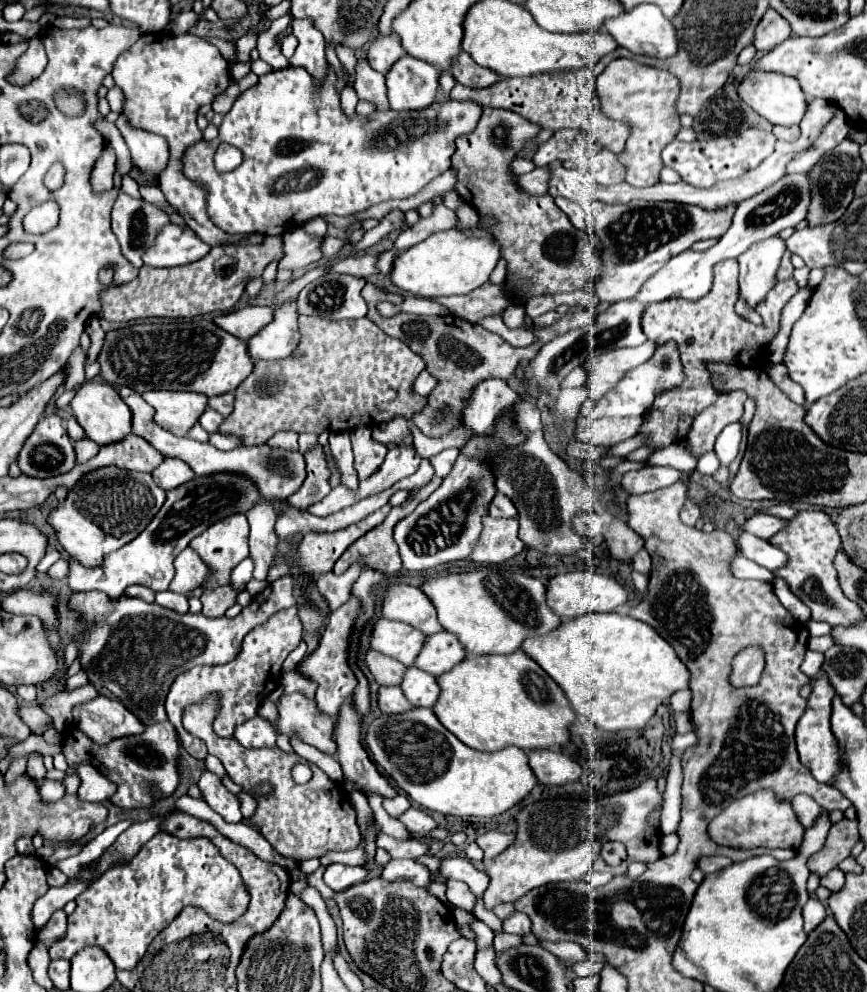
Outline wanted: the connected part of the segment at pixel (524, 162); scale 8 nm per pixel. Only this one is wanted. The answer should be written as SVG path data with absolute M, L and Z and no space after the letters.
M514 159L510 163L510 171L514 175L522 175L522 173L530 173L534 169L534 163L530 159Z

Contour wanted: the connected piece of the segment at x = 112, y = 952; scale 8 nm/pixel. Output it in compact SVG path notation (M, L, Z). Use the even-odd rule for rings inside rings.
M158 833L136 853L126 865L110 867L98 881L94 881L86 891L76 897L76 911L68 915L68 929L62 939L50 945L50 959L72 959L84 947L100 947L108 953L116 969L134 969L140 957L146 953L150 941L168 927L168 923L186 905L196 905L206 911L216 913L220 921L234 921L234 917L246 911L246 889L232 863L228 863L214 845L206 839L182 841L170 833Z

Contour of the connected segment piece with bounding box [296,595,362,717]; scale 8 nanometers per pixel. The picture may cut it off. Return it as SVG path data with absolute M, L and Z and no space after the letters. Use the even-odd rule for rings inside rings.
M350 597L346 605L342 605L340 609L336 609L330 617L328 617L328 623L326 623L326 629L322 633L322 639L320 639L320 645L314 649L314 653L306 655L296 671L300 675L304 675L306 679L314 681L318 687L316 687L316 707L320 713L324 715L330 715L330 717L336 717L338 715L338 709L342 707L342 701L346 701L354 687L358 685L350 665L348 665L348 649L350 649L350 635L352 635L352 627L358 619L358 613L360 613L360 599L358 597Z

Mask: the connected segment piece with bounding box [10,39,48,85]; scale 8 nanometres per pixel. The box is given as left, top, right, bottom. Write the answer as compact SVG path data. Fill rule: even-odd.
M36 39L36 43L32 43L28 51L18 59L16 71L10 75L10 81L18 85L26 85L32 79L36 79L46 69L46 65L48 65L48 57L44 45L40 39Z

